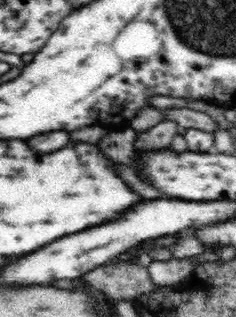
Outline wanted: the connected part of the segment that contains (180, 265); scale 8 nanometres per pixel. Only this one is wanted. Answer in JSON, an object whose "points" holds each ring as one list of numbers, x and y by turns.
{"points":[[172,258,167,261,150,261,146,263,146,267,155,285,172,286,195,274,191,260,192,258]]}

